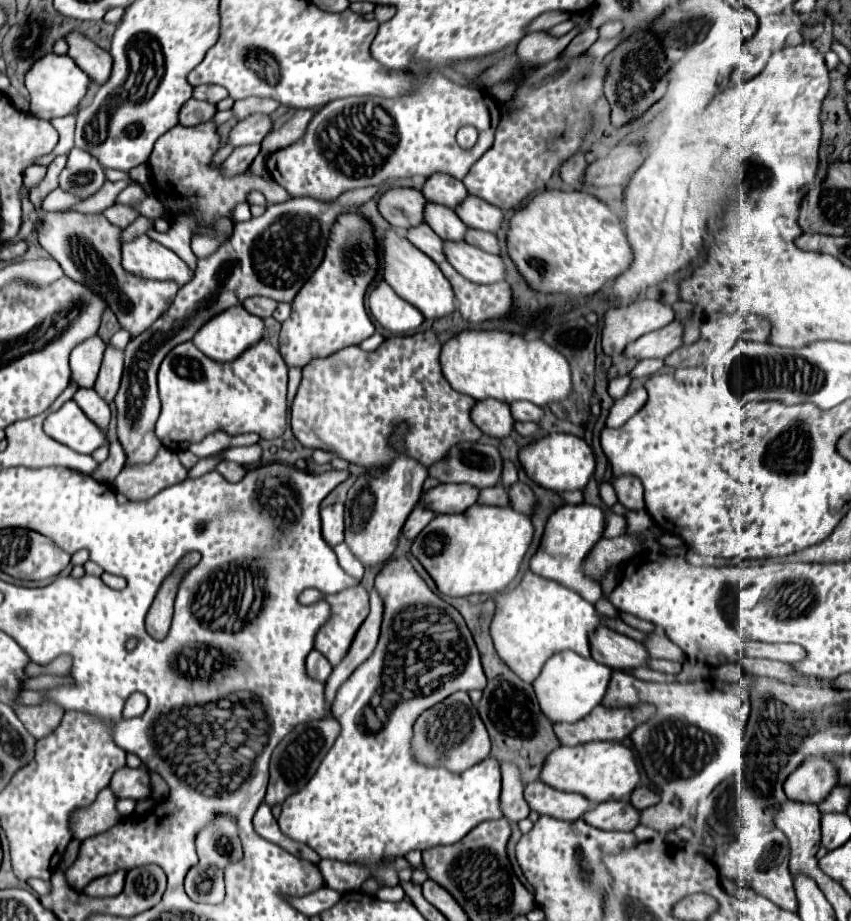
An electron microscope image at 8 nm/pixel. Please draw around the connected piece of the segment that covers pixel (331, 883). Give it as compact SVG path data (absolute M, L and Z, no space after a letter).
M320 860L318 868L324 876L326 886L334 888L338 892L358 890L360 884L368 878L364 868L358 868L354 864L342 864L338 860Z

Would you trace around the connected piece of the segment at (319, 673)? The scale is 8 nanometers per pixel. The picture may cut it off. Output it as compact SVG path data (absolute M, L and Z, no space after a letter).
M312 650L306 658L306 670L308 670L308 676L312 680L318 680L318 682L326 682L330 672L332 672L332 666L330 662L318 652L318 650Z

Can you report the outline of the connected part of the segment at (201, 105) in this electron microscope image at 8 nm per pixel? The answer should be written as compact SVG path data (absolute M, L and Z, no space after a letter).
M190 98L180 110L180 124L182 126L196 126L200 122L208 122L214 114L216 114L216 106L214 104Z

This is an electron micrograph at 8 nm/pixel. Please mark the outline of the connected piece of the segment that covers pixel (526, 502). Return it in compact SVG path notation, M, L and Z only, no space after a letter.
M514 482L514 484L510 484L508 494L510 494L512 506L514 506L518 512L528 514L528 516L532 514L532 508L534 508L536 500L534 500L532 490L530 490L530 488L528 488L524 482Z

